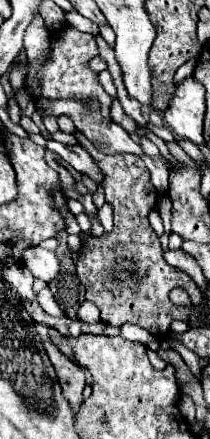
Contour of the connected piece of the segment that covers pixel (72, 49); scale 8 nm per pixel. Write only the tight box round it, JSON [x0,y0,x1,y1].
[36,25,112,119]

